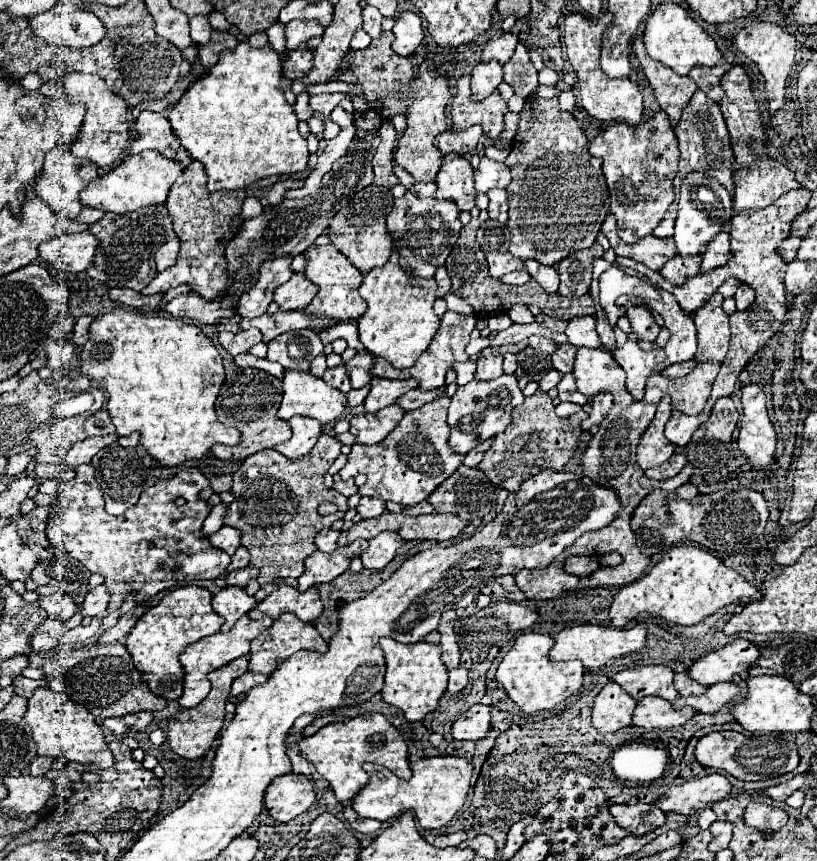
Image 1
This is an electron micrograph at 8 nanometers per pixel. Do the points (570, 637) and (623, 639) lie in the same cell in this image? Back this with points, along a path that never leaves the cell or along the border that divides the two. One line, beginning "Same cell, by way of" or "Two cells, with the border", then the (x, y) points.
Same cell, by way of (596, 637)

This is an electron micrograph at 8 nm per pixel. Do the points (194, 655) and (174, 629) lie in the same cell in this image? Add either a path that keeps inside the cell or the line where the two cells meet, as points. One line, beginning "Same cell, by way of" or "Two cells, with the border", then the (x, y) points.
Two cells, with the border (184, 681), (185, 671), (179, 662), (179, 656), (189, 644), (193, 644), (193, 642), (213, 634)

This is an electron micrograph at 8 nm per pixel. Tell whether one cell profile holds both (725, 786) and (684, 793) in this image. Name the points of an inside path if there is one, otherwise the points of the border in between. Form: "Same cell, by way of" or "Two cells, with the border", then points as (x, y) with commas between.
Same cell, by way of (709, 785)

